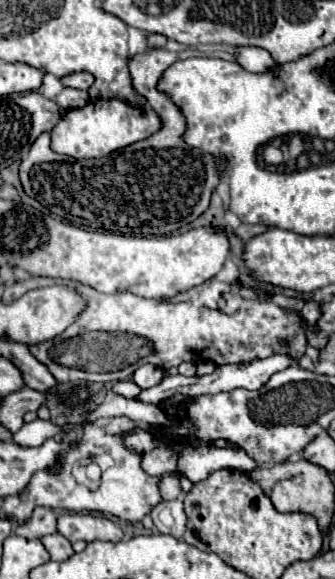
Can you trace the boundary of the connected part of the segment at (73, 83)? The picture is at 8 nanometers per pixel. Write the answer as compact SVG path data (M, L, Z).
M77 72L73 76L65 76L61 78L63 86L69 86L69 88L79 88L79 90L89 90L95 82L95 76L89 74L89 72Z

